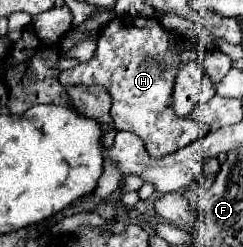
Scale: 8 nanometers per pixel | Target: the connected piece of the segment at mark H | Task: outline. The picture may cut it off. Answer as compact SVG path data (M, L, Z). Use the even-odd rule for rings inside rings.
M128 17L126 25L106 25L98 37L96 55L88 63L80 63L72 69L62 71L58 81L66 89L74 87L74 85L100 85L100 87L104 87L112 97L110 115L112 115L114 123L118 125L118 129L124 129L124 131L138 135L144 141L146 151L150 155L164 157L164 155L170 155L182 147L186 147L188 143L198 139L202 133L200 123L182 119L182 117L174 115L174 109L172 109L172 87L174 87L174 77L176 77L178 69L186 61L198 57L196 53L182 51L182 45L184 45L184 39L180 35L176 35L174 31L166 33L166 29L156 19Z

